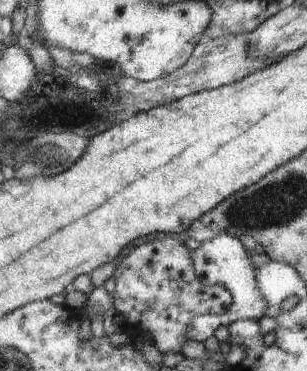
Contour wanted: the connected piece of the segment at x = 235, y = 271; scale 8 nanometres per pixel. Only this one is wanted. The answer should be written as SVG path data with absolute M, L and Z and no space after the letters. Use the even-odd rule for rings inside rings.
M219 235L213 240L201 243L192 251L195 252L194 272L199 272L199 276L203 276L203 284L226 288L227 292L230 292L233 297L233 302L225 310L225 314L195 316L195 324L191 324L191 340L203 342L205 339L209 339L219 326L227 327L229 324L242 319L258 321L265 316L263 314L265 302L263 302L263 298L259 294L259 288L255 284L256 268L253 267L253 264L249 264L249 258L247 258L245 250L239 246L239 242L235 238Z

